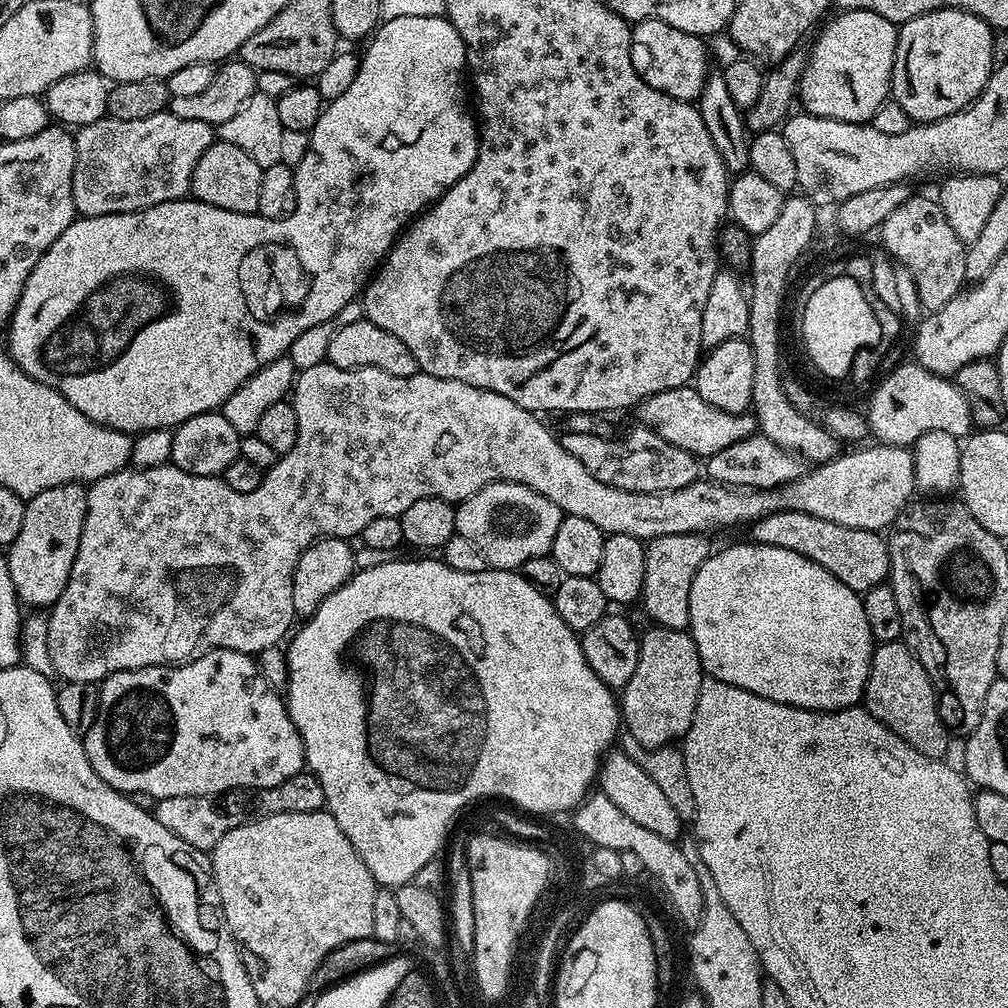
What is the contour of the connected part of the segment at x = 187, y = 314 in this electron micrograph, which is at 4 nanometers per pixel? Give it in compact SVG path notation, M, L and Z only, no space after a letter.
M403 16L403 17L402 17L402 18L390 18L390 19L389 19L389 20L384 20L384 21L383 21L383 23L381 23L381 24L380 24L380 25L379 25L379 27L377 27L377 29L376 29L376 31L375 31L375 33L374 33L374 35L373 35L373 36L372 36L372 37L371 37L371 39L369 39L369 40L368 40L368 41L367 41L367 44L368 44L368 49L366 49L366 50L365 50L365 52L362 52L362 55L361 55L361 56L360 56L360 68L359 68L359 70L357 70L357 72L356 72L356 77L355 77L355 78L354 78L354 82L350 82L350 86L346 86L346 94L341 94L341 96L339 96L339 98L334 98L334 99L333 99L333 100L330 100L330 101L327 101L327 103L325 103L325 105L324 105L324 112L323 112L323 113L322 113L322 115L320 115L320 117L319 117L319 118L318 118L318 122L317 122L317 123L316 123L316 125L315 125L315 126L313 126L313 127L312 127L312 131L311 131L311 133L310 133L310 135L309 135L309 136L308 136L308 137L307 137L307 140L308 140L308 139L309 139L309 140L308 140L308 152L307 152L307 151L305 151L305 152L304 152L304 153L303 153L303 155L302 155L302 158L301 158L301 162L300 162L300 164L299 164L299 165L297 165L297 166L296 166L296 167L295 167L295 168L294 168L294 171L295 171L295 174L296 174L296 209L295 209L295 210L294 210L294 214L290 214L290 215L289 215L289 216L287 216L287 217L286 217L286 218L282 218L282 219L281 219L281 220L271 220L271 219L270 219L270 218L266 218L266 217L265 217L265 216L262 216L262 215L259 215L259 214L249 214L249 213L246 213L246 212L231 212L231 211L230 211L230 210L222 210L222 209L221 209L221 208L219 208L219 207L218 207L218 206L210 206L210 205L209 205L209 204L207 204L207 203L206 203L206 202L202 202L202 201L201 201L201 200L197 200L197 199L195 199L195 198L185 198L185 199L182 199L182 200L167 200L167 201L166 201L166 202L162 202L162 203L161 203L161 204L159 204L159 205L158 205L158 206L150 206L150 207L149 207L149 208L145 208L145 209L143 209L143 210L141 210L141 211L139 211L139 212L119 212L119 213L118 213L118 214L106 214L106 215L105 215L105 216L85 216L85 217L83 217L83 218L77 218L77 219L75 219L75 220L73 220L73 221L72 221L72 224L71 224L71 225L70 225L70 226L66 226L66 230L62 230L62 234L58 234L58 238L57 238L57 239L56 239L56 240L55 240L55 242L53 242L53 244L52 244L52 245L51 245L51 246L50 246L50 250L46 250L46 254L42 254L42 258L41 258L41 259L40 259L40 261L39 261L39 262L38 262L38 266L34 266L34 270L30 270L30 278L26 278L26 286L25 286L25 287L24 287L24 289L23 289L23 290L22 290L22 294L21 294L21 295L20 295L20 297L19 297L19 298L18 298L18 306L17 306L17 307L16 307L16 309L15 309L15 310L14 310L14 314L13 314L13 315L12 315L12 319L11 319L11 321L10 321L10 323L9 323L9 324L8 324L8 325L7 325L7 328L6 328L6 331L8 331L8 345L6 345L6 351L7 351L7 353L8 353L8 355L9 355L9 356L11 356L11 358L12 358L12 360L13 360L13 361L14 361L14 363L16 363L16 365L18 365L18 367L19 367L19 368L20 368L20 369L22 369L22 370L23 370L23 371L24 371L24 372L25 372L25 373L26 373L26 374L30 374L30 378L34 378L34 379L35 379L35 380L37 380L37 381L38 381L38 382L42 382L42 383L43 383L43 384L45 384L45 385L46 385L46 386L50 386L50 387L51 387L51 388L57 388L57 390L58 390L58 391L59 391L59 392L60 392L60 393L61 393L61 394L62 394L62 398L66 398L66 402L70 402L70 406L74 406L74 410L82 410L82 414L86 414L86 418L90 418L90 419L91 419L91 420L93 420L93 421L94 421L94 422L98 422L98 423L99 423L99 424L101 424L101 425L102 425L102 426L106 426L106 427L107 427L107 428L113 428L113 429L114 429L114 430L118 430L118 431L119 431L119 432L127 432L127 433L129 433L129 434L139 434L139 433L141 433L141 432L149 432L149 431L150 431L150 430L158 430L158 429L159 429L159 428L162 428L162 429L165 429L165 430L174 430L174 429L176 429L176 427L177 427L177 426L178 426L178 425L179 425L179 424L181 424L181 423L182 423L182 422L186 422L186 418L194 418L194 414L206 414L206 413L207 413L207 412L215 412L215 411L217 411L217 410L220 410L220 409L223 409L223 406L224 406L224 403L225 403L225 402L226 402L226 398L230 398L230 394L234 394L234 390L238 390L238 386L242 386L242 382L246 382L246 381L247 381L247 380L249 380L249 379L250 379L250 378L251 378L251 377L252 377L252 376L253 376L253 375L254 375L254 373L256 373L256 372L257 372L257 371L258 371L258 370L262 370L262 369L263 369L263 368L264 368L264 367L265 367L265 366L266 366L266 365L268 365L268 364L269 364L269 363L270 363L270 362L274 362L274 361L275 361L275 360L277 360L277 359L278 359L278 357L280 357L280 356L282 356L282 355L285 355L285 353L287 353L287 351L288 351L288 348L289 348L289 347L290 347L290 346L291 346L291 345L292 345L292 343L293 343L293 342L294 342L294 338L298 338L298 334L302 334L302 333L303 333L303 332L304 332L304 331L306 331L306 330L310 330L310 326L318 326L318 325L319 325L319 324L321 324L321 323L322 323L322 322L326 322L326 321L327 321L327 320L329 320L329 319L330 319L330 318L334 318L334 314L338 314L338 310L342 310L342 306L346 306L346 305L347 305L347 304L349 304L349 303L350 303L350 301L351 301L351 300L355 300L355 299L357 299L357 296L358 296L358 290L360 290L360 289L363 289L363 288L364 288L364 287L365 287L365 285L367 285L367 283L368 283L368 281L369 281L369 279L370 279L370 277L371 277L371 276L372 276L372 275L373 275L373 273L375 273L375 271L376 271L376 269L377 269L377 268L379 268L379 267L380 267L380 265L381 265L381 263L382 263L382 261L383 261L383 259L384 259L384 257L385 257L385 256L387 256L387 254L388 254L388 252L389 252L389 251L390 251L390 250L391 250L391 249L392 249L392 245L393 245L393 244L395 244L395 243L396 243L396 240L397 240L397 239L398 239L398 237L400 237L400 234L401 234L401 232L403 232L403 231L404 231L404 229L405 229L405 228L407 228L407 227L408 227L408 225L409 225L409 224L411 224L411 223L412 223L412 221L413 221L413 220L415 220L415 219L416 219L416 217L417 217L417 216L419 216L419 215L420 215L420 213L421 213L421 212L423 212L423 211L425 211L425 209L427 209L427 208L428 208L428 207L429 207L429 206L431 206L431 205L433 205L433 204L435 204L435 203L436 203L436 201L437 201L437 200L440 200L440 199L441 199L441 198L442 198L442 194L446 194L446 190L450 190L450 186L454 186L454 182L458 182L458 181L459 181L459 180L460 180L460 179L461 179L461 178L463 178L463 177L464 177L464 176L465 176L465 174L466 174L466 173L467 173L467 172L468 172L468 171L469 171L469 170L470 170L470 168L471 168L471 167L472 167L472 166L474 166L474 162L475 162L475 161L476 161L476 155L477 155L477 154L478 154L478 146L479 146L479 145L480 145L480 133L479 133L479 131L478 131L478 124L477 124L477 121L476 121L476 120L475 120L475 119L474 119L474 116L473 116L473 113L472 113L472 112L471 112L471 111L470 111L470 108L469 108L469 112L470 112L470 113L468 113L468 108L467 108L467 106L466 106L466 105L464 105L464 84L465 84L465 88L466 88L466 69L467 69L467 67L468 67L468 55L467 55L467 54L466 54L466 46L465 46L465 45L464 45L464 43L463 43L463 42L462 42L462 34L458 34L458 30L454 30L454 26L453 26L453 25L452 25L452 24L451 24L451 23L450 23L450 21L449 21L449 20L447 20L447 19L446 19L446 18L445 18L445 17L444 17L444 16Z

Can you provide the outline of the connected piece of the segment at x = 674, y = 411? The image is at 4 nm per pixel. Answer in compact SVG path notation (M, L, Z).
M692 386L662 390L636 405L634 415L640 419L637 421L643 427L658 434L658 438L670 442L670 446L686 450L697 458L718 454L718 450L726 450L726 446L734 446L734 442L742 442L742 438L750 438L758 432L755 416L748 412L726 414L726 410L710 406L710 402L703 400Z

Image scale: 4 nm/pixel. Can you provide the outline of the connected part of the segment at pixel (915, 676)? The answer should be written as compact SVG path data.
M900 640L889 644L877 643L872 654L872 669L864 687L863 707L878 718L891 732L898 734L918 754L944 760L948 752L948 728L936 705L937 685L911 648Z

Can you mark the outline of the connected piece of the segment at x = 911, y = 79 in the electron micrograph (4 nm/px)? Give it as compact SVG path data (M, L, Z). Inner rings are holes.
M939 8L922 14L899 25L896 34L896 57L892 67L891 99L906 110L908 117L918 124L938 122L958 114L963 108L969 108L982 94L992 77L994 63L991 56L991 44L994 29L982 18L957 8Z

